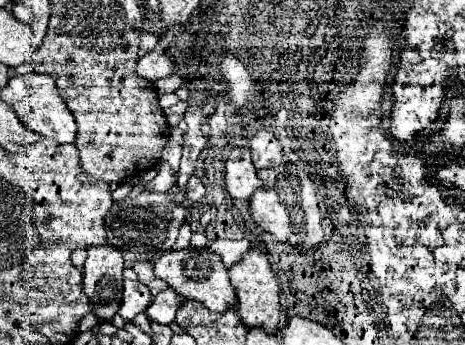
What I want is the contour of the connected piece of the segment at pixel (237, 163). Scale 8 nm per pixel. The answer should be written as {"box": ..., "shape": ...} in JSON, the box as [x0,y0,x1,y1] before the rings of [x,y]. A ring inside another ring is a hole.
{"box":[225,147,261,199],"shape":[[[235,147],[225,165],[225,187],[233,199],[249,199],[261,187],[261,179],[251,163],[249,147]]]}

